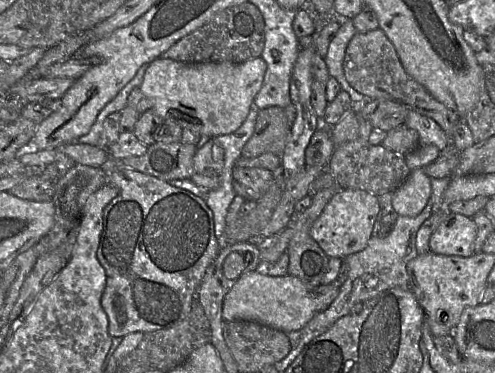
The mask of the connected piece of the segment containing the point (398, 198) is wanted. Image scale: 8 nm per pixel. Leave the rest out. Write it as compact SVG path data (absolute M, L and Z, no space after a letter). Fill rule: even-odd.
M416 169L392 193L392 206L399 216L416 217L425 208L431 195L431 178L423 169Z

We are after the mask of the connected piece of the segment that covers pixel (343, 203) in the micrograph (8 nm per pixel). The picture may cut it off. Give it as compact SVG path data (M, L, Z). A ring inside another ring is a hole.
M339 189L327 203L310 229L311 237L330 257L345 259L363 250L372 237L374 224L380 211L378 197L359 189Z

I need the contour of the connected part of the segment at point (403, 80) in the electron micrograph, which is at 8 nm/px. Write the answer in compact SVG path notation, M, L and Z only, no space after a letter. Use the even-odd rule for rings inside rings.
M378 27L375 30L365 33L357 32L352 37L346 49L343 70L348 83L368 100L385 99L398 102L422 116L433 119L442 128L445 134L450 137L451 142L451 134L455 125L459 122L460 116L437 101L422 85L407 74L394 45L381 28Z

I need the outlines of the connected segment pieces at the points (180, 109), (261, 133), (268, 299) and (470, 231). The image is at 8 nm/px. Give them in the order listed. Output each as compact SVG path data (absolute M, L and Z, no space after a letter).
M159 56L149 63L140 89L153 102L153 112L163 120L172 120L182 128L189 128L209 137L227 135L234 133L248 116L254 99L261 89L266 67L266 62L261 56L241 63L184 63Z
M269 106L261 109L252 136L242 148L243 158L255 158L265 153L282 157L291 124L283 108Z
M257 270L248 271L236 280L224 296L222 319L254 321L285 333L297 331L318 312L311 290L299 278L289 274L269 276Z
M449 213L432 233L429 250L440 255L470 257L475 254L476 235L473 218Z

